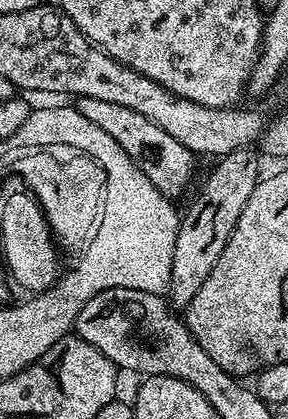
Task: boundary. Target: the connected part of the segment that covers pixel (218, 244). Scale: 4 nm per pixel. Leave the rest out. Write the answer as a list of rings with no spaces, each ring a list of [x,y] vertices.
[[[241,147],[238,151],[219,158],[214,164],[216,166],[209,171],[208,178],[201,183],[192,206],[183,210],[178,235],[174,239],[172,278],[166,294],[173,310],[187,310],[194,295],[198,295],[198,290],[202,288],[202,283],[206,283],[210,271],[214,271],[238,223],[238,215],[242,215],[242,207],[246,207],[246,199],[254,195],[254,187],[262,180],[260,161],[255,152],[257,153],[255,148]]]

